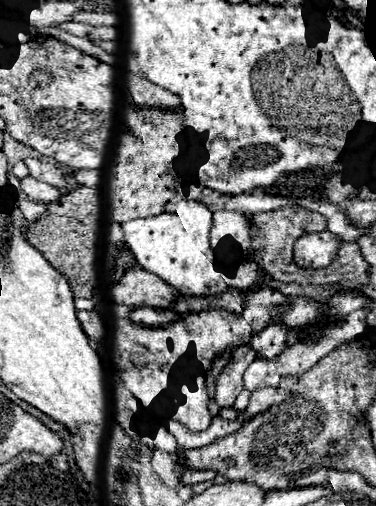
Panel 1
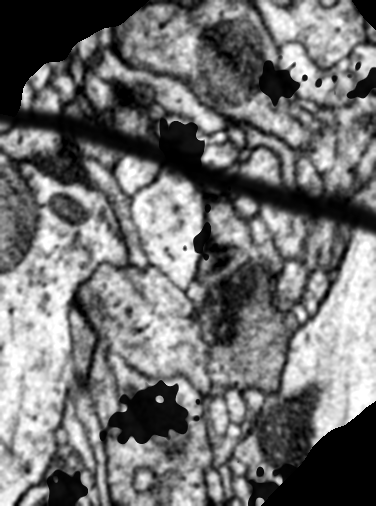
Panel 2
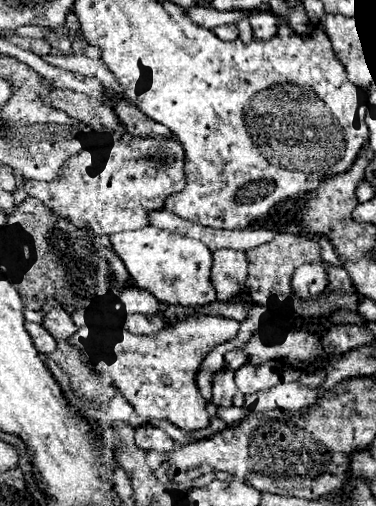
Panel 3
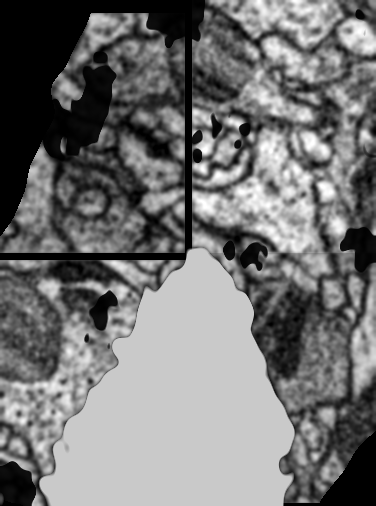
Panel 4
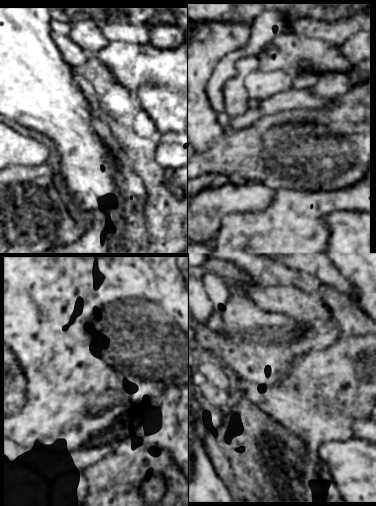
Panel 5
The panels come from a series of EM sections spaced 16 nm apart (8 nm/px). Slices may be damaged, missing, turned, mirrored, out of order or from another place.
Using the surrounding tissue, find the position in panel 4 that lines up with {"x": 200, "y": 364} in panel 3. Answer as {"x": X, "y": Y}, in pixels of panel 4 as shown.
{"x": 234, "y": 182}

